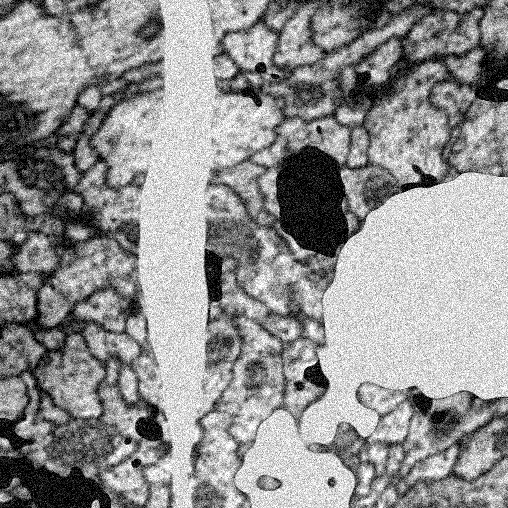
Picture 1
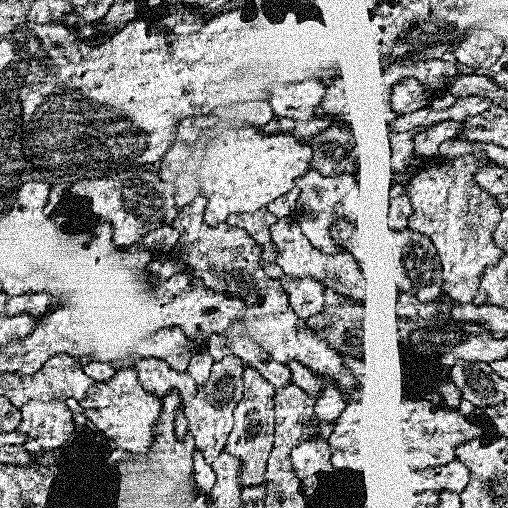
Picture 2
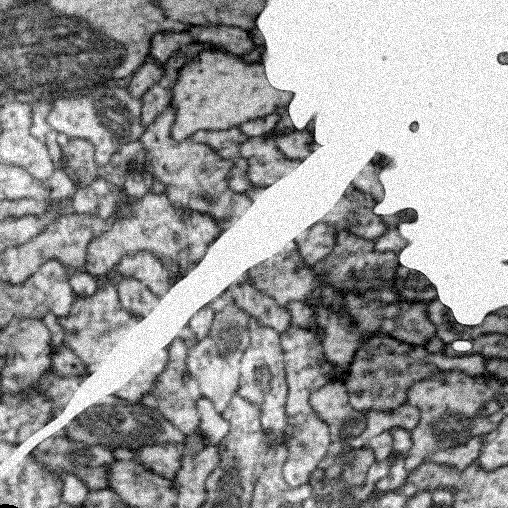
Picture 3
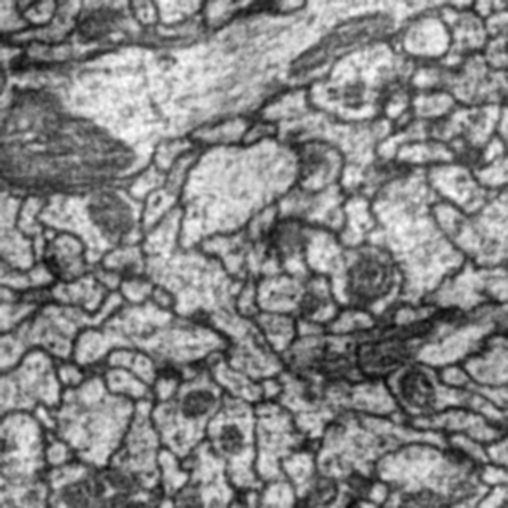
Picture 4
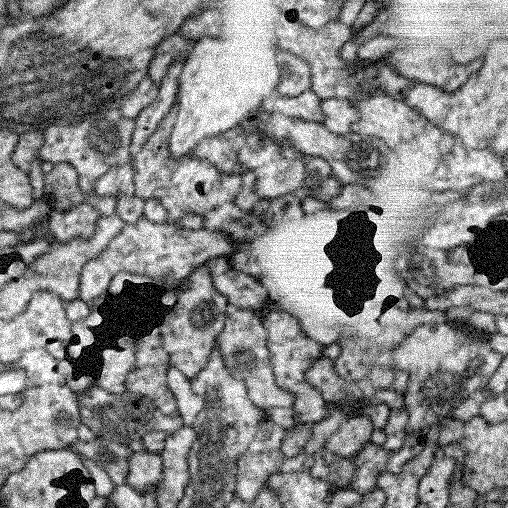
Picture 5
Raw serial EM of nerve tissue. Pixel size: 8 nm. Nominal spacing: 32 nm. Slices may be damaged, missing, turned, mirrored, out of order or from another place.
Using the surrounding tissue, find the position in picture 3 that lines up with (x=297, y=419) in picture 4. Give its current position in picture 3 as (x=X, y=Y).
(x=323, y=347)

